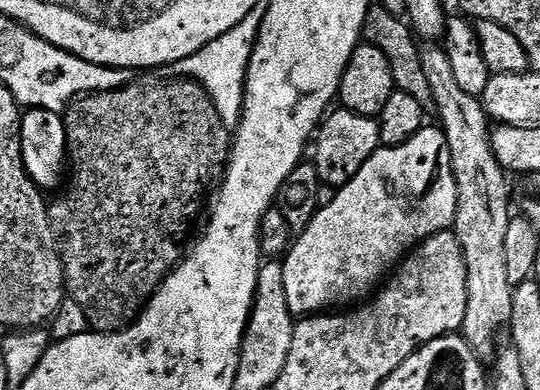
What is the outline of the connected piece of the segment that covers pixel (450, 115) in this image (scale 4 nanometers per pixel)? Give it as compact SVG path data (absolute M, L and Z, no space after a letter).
M432 45L421 50L422 73L426 73L426 81L430 81L432 90L431 106L440 114L438 120L446 137L446 145L450 149L450 165L456 182L456 221L454 230L462 245L462 253L466 257L466 317L462 334L464 340L474 349L481 361L488 361L498 350L496 338L500 330L507 328L512 322L512 292L514 288L506 277L506 229L510 212L508 212L508 179L504 168L498 165L498 157L494 157L492 148L492 130L490 120L484 111L483 102L477 96L465 93L454 77L454 68L450 66L450 57L443 46Z

